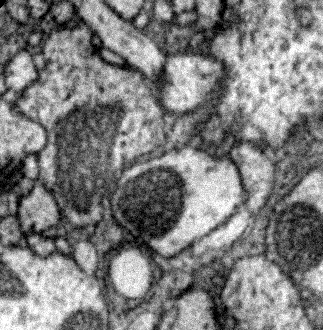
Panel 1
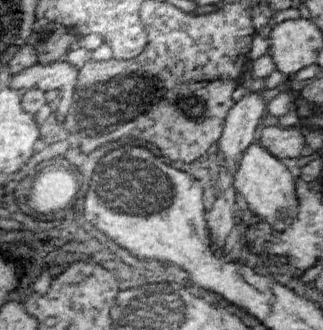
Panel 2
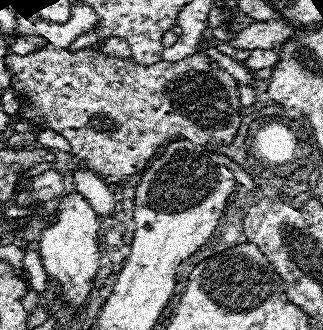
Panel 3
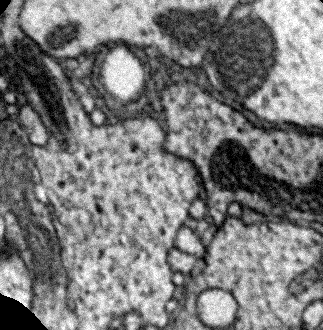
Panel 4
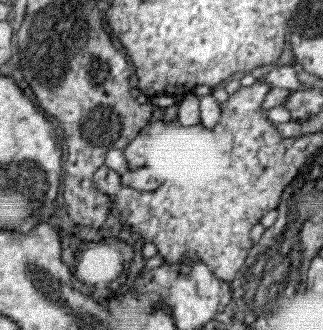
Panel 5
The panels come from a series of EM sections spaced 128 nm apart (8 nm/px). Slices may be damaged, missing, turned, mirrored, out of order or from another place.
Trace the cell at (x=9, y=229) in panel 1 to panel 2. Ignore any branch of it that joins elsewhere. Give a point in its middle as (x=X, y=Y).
(x=26, y=56)

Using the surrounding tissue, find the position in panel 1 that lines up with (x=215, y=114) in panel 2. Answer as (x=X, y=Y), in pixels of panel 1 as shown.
(x=138, y=95)

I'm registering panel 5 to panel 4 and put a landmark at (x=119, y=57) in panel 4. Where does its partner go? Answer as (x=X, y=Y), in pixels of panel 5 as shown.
(x=95, y=279)

